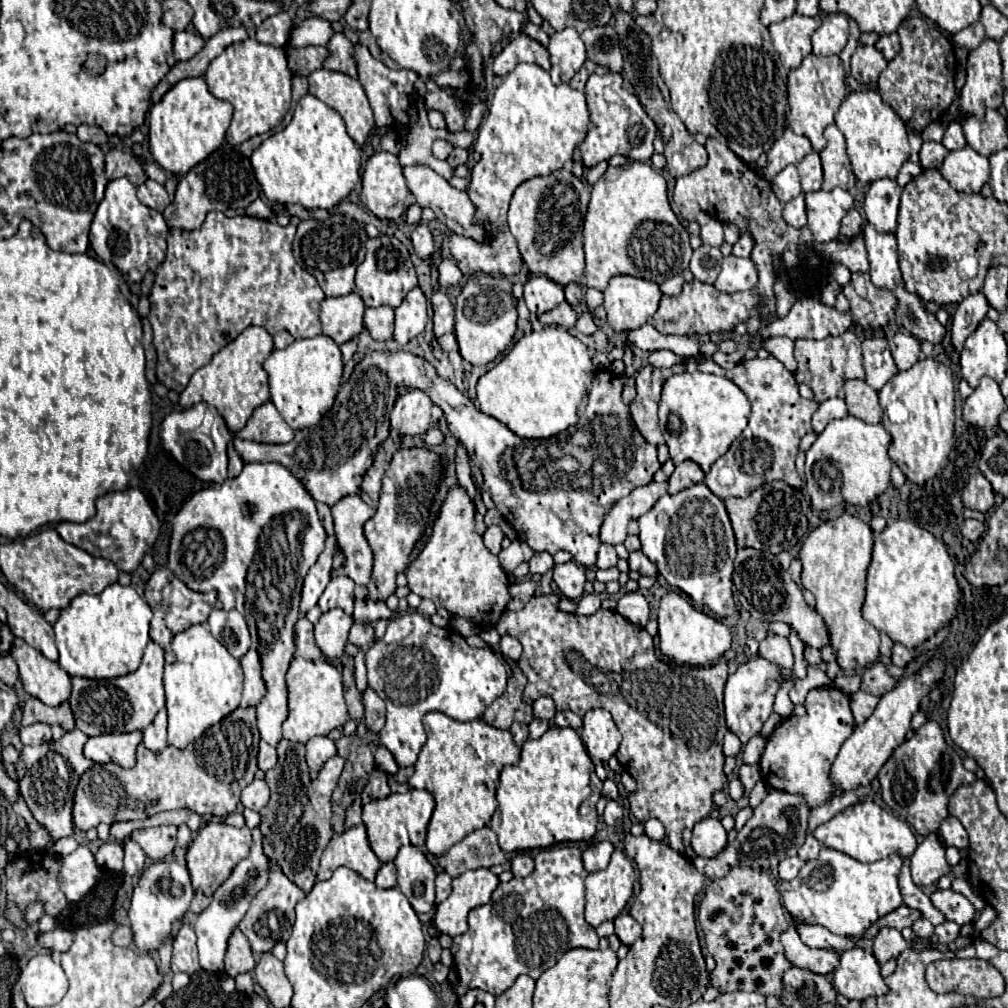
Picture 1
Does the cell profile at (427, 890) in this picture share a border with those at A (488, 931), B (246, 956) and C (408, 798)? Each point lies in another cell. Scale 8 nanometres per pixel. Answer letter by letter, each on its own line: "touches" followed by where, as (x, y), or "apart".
A: apart
B: apart
C: touches (406, 845)

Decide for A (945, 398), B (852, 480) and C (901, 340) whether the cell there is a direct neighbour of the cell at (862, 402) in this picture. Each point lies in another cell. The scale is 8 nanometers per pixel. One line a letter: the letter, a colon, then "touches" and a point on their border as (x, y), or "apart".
A: touches (880, 406)
B: touches (863, 419)
C: apart

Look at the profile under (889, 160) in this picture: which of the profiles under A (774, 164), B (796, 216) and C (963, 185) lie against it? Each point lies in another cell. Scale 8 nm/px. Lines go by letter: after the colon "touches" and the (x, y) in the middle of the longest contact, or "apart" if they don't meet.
A: apart
B: apart
C: apart

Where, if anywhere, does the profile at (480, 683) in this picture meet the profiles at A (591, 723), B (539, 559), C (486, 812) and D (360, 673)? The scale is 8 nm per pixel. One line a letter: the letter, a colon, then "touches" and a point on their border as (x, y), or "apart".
A: apart
B: apart
C: touches (448, 717)
D: touches (366, 670)

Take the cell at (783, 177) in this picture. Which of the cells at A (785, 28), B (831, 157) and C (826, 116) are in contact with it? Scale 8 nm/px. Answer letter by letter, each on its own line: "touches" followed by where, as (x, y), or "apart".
A: apart
B: apart
C: apart

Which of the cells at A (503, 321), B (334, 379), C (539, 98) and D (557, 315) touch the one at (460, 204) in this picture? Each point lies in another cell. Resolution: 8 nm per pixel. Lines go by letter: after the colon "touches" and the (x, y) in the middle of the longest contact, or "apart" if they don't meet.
A: apart
B: apart
C: touches (472, 222)
D: apart

